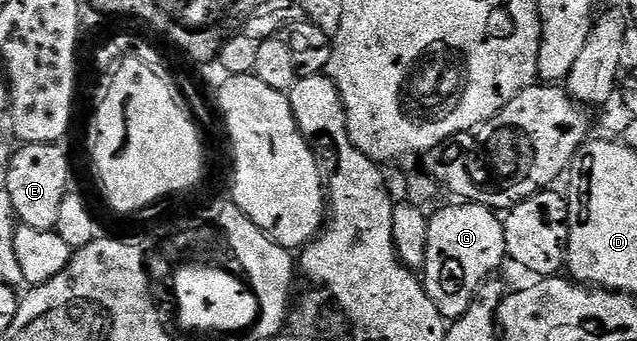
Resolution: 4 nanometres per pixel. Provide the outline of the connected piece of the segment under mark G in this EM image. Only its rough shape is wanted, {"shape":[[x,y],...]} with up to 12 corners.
{"shape":[[482,204],[429,216],[423,283],[446,322],[506,263]]}

